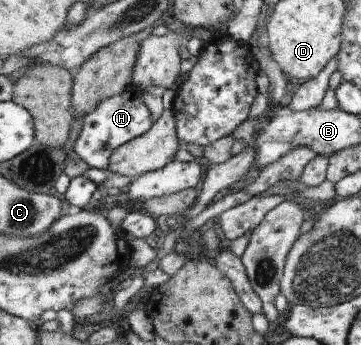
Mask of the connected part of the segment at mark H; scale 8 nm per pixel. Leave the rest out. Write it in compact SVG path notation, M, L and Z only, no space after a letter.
M131 88L102 102L96 110L86 114L82 121L82 130L75 140L74 151L90 168L107 171L109 163L112 162L113 153L118 148L153 129L152 117L148 107L142 101L142 94Z

